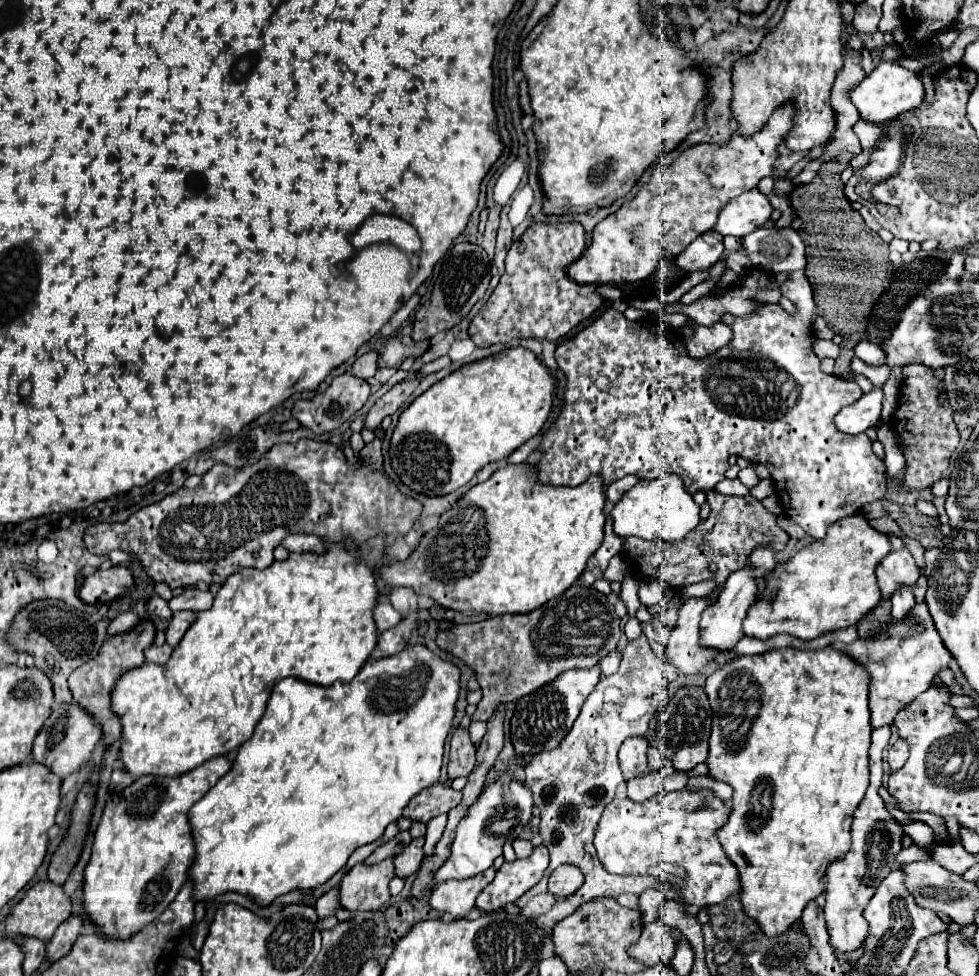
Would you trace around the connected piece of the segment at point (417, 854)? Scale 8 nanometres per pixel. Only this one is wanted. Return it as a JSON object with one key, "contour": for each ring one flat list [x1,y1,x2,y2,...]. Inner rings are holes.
{"contour":[[416,838,416,840,410,842,410,846,406,846,406,850,402,854,398,854,394,858,396,876,398,878,408,878,408,876,412,876,412,874,418,872,418,866,420,866,420,862,424,858,422,846,424,846,424,838,420,838,420,840]]}

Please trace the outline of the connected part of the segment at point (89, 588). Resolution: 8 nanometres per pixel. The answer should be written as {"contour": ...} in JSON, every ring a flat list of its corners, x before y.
{"contour":[[112,566,110,570,98,570,88,576,80,588,80,598,86,604,106,604,120,598,134,584,134,576,124,566]]}

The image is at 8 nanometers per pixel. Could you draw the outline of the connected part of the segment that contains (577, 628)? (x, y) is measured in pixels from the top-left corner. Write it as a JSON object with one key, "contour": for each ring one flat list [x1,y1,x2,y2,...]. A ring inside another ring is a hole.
{"contour":[[576,582,576,586,570,586,562,596,530,614,506,614,476,624,452,626,438,634,436,644,474,670,482,690,474,718,488,722,500,704,514,702,538,690,562,670,596,666,600,658,618,648,620,634,620,618,610,600,594,588,580,592]]}

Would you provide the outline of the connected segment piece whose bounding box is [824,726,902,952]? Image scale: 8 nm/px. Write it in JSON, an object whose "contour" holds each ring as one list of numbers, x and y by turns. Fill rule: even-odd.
{"contour":[[882,726,872,730,872,744,870,744,870,784,866,796,862,798,860,806,854,812,852,822,852,848,846,858,832,862,826,870,826,906,824,918,830,934,830,944,834,950,852,952,858,950,866,936,868,936,868,922,862,918,864,906,874,896,878,884,890,874,896,866,896,854,900,852,900,836,902,826,888,814,884,808,884,800,878,796,878,788,882,786,882,750,886,748,890,738,890,726]]}

